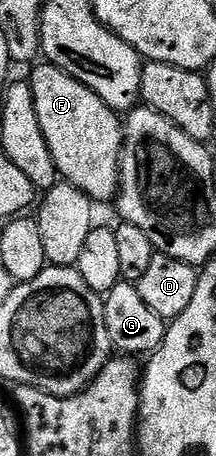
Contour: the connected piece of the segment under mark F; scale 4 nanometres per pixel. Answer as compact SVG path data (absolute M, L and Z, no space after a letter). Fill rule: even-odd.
M43 61L30 68L31 92L33 105L37 109L37 121L41 121L41 133L45 133L45 141L49 145L49 153L53 153L53 161L59 170L60 180L71 183L81 193L85 193L96 204L107 203L119 193L119 158L123 152L123 123L120 116L93 89L89 89L81 81L77 81L69 73L65 73L57 65Z

